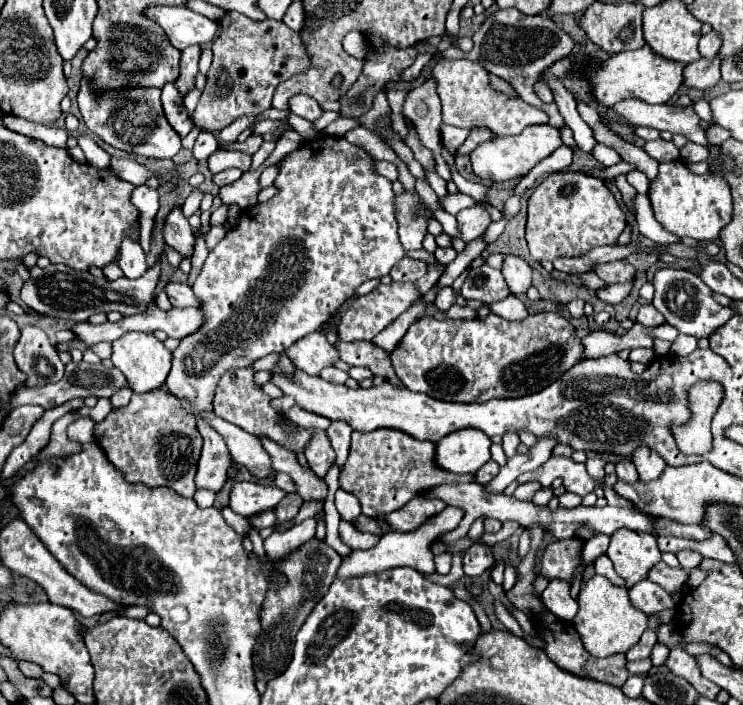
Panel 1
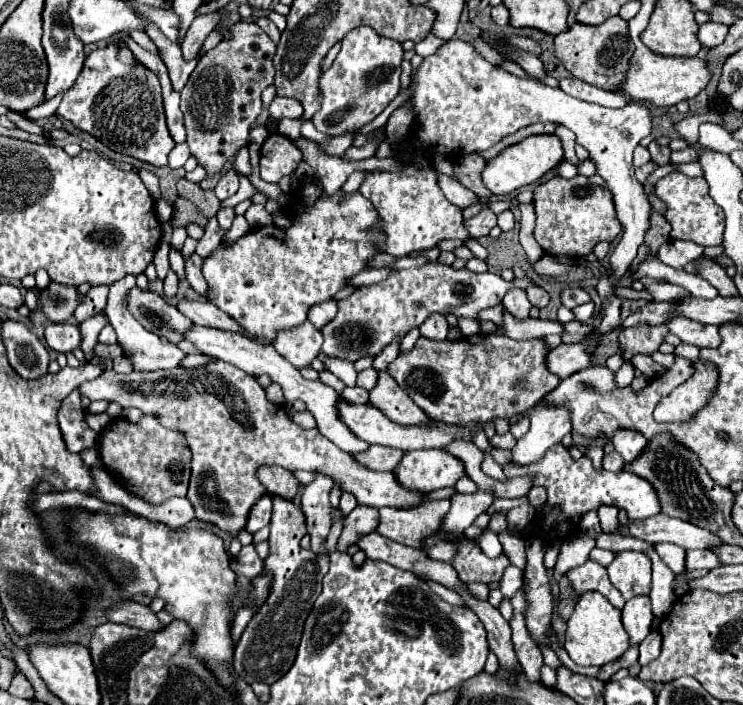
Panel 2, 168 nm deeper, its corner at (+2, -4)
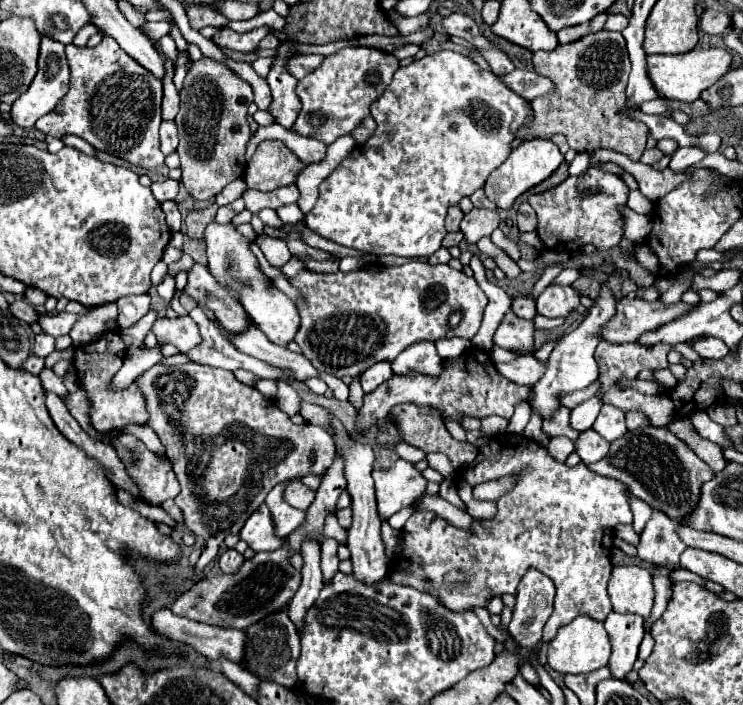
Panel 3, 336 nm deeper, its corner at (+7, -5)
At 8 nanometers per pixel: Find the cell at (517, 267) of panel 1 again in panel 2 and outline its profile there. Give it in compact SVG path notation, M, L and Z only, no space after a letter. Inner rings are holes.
M515 287L515 289L511 289L507 295L505 295L505 299L503 299L503 307L509 311L509 313L513 313L515 317L529 317L529 309L531 309L531 301L527 299L527 293L525 293L525 289L519 289L519 287Z

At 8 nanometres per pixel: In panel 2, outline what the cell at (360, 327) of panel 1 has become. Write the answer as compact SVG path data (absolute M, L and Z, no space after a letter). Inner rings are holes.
M437 261L429 263L427 267L419 267L419 269L401 269L399 273L393 273L393 277L389 277L383 283L377 285L369 285L369 287L359 287L353 295L345 297L339 301L339 313L337 317L323 327L323 347L321 353L329 355L329 357L341 357L341 359L349 359L349 361L357 361L363 355L379 355L381 349L385 345L389 345L393 341L395 335L405 335L409 329L421 325L431 313L453 313L457 317L469 317L475 319L477 313L481 309L487 307L495 307L503 301L505 293L509 289L519 287L520 289L527 289L527 285L538 285L529 277L523 279L515 278L512 281L503 281L499 275L495 273L471 273L469 269L453 269L447 265L441 265Z

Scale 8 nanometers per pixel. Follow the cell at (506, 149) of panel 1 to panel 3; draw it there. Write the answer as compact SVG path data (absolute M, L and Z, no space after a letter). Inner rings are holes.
M536 138L534 140L526 140L518 148L514 148L512 154L508 156L508 160L502 166L498 166L488 176L486 186L484 186L484 192L486 192L488 200L492 200L498 208L508 210L508 208L512 208L514 200L520 194L524 194L526 190L530 190L536 184L544 182L562 164L562 160L564 160L564 156L560 154L558 146L552 140L542 140L542 138L540 140L536 140Z

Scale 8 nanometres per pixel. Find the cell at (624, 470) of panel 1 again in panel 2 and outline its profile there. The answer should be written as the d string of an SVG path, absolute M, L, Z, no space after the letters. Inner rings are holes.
M613 451L611 455L605 455L603 457L603 469L605 471L619 473L619 471L623 471L623 467L625 467L625 461L621 461L621 455L617 451Z

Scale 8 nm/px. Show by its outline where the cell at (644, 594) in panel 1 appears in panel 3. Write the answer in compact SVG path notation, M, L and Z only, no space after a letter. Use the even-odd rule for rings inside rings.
M608 614L604 628L612 642L612 656L608 668L612 670L612 678L626 680L626 674L632 670L638 658L638 646L644 638L642 618L634 614Z

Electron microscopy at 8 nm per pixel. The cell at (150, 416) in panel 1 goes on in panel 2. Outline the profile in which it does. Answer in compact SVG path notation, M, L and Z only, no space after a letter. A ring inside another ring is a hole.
M143 415L139 423L131 423L127 419L113 419L107 423L107 427L101 433L103 441L99 441L97 451L99 459L105 465L105 471L129 493L145 499L151 505L161 505L167 499L179 495L187 495L189 489L189 477L191 477L191 449L185 441L185 433L179 433L177 429L165 429L161 421L157 421L157 415Z

